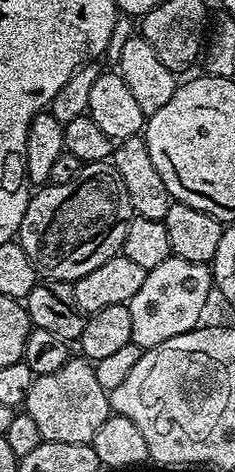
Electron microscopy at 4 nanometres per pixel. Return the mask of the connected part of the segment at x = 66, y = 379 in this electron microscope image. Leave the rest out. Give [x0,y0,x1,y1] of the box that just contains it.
[23,358,111,444]

